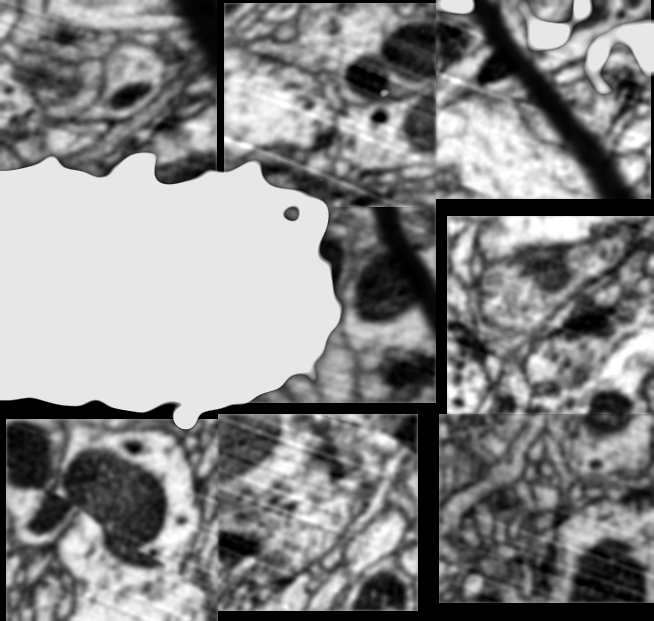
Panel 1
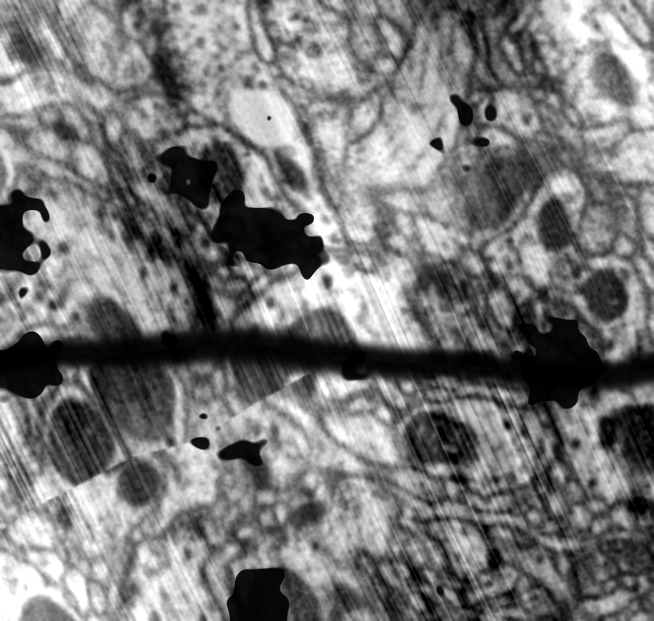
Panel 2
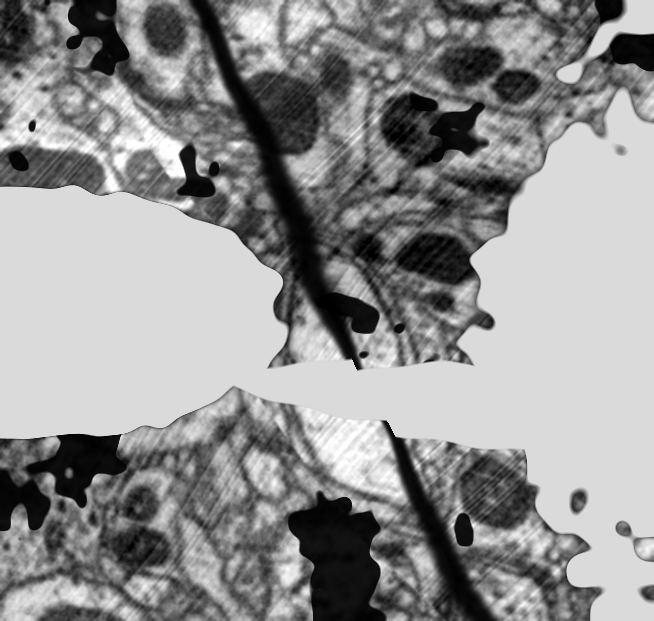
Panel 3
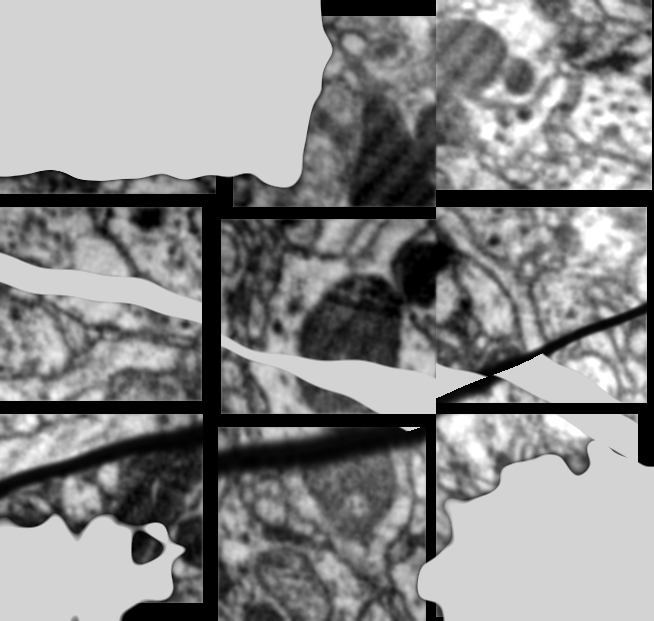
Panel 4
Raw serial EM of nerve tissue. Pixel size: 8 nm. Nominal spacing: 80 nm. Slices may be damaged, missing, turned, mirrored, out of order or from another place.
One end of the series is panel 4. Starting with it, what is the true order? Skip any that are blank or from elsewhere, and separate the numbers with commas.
4, 2, 1, 3

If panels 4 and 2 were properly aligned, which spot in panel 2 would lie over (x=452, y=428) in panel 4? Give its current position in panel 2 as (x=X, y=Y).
(x=484, y=423)

